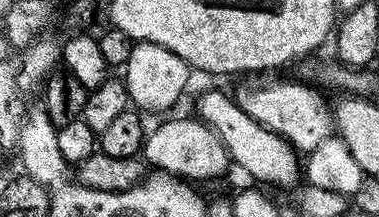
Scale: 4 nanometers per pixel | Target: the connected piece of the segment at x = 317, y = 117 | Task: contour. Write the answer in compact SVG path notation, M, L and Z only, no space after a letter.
M299 82L257 86L254 90L239 91L235 94L235 101L247 116L285 138L294 150L308 152L319 148L323 140L332 138L335 134L335 119L330 103L325 103L326 95L320 89L309 86L303 86Z

